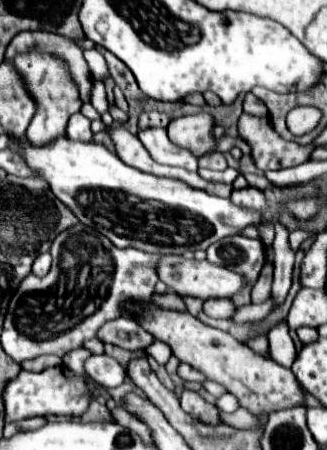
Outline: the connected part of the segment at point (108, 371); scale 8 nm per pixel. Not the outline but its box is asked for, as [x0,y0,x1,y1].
[84,355,126,387]

